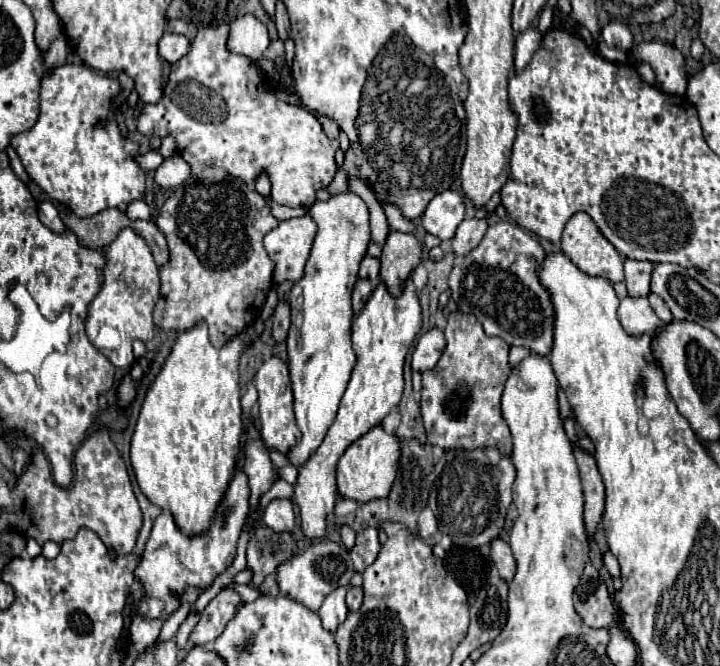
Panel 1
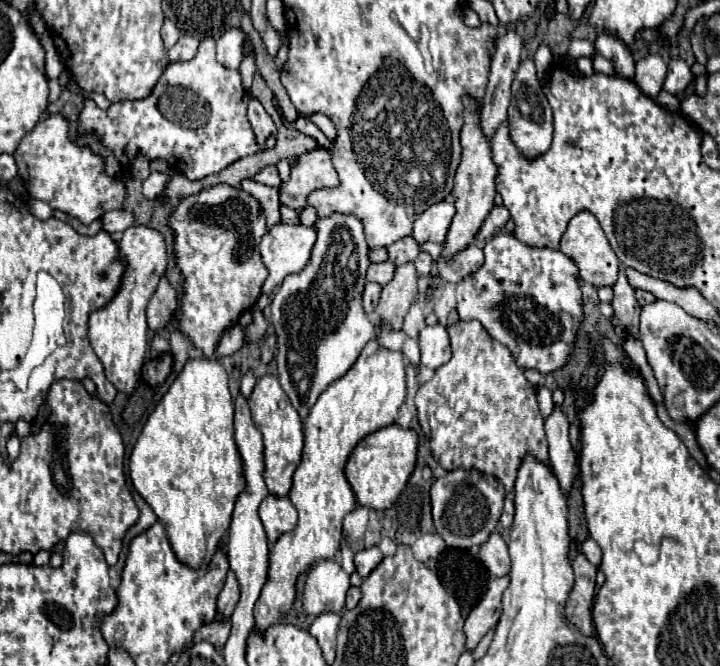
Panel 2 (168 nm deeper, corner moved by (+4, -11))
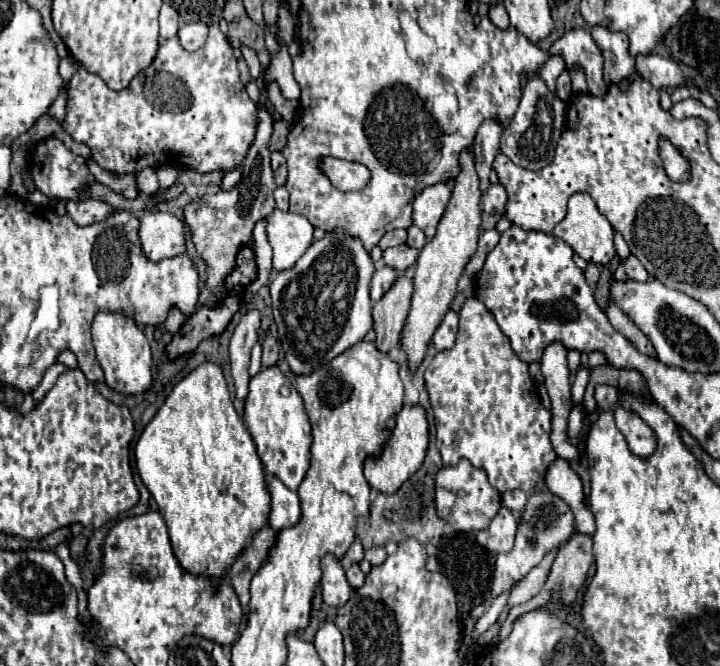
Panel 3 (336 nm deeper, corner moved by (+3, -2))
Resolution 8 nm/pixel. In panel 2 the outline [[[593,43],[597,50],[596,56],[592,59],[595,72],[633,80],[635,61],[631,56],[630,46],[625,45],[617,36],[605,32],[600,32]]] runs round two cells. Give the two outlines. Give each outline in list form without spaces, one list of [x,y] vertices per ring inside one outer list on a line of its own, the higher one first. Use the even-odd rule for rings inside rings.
[[[600,32],[593,43],[598,54],[612,61],[617,75],[633,80],[635,61],[631,56],[630,46],[625,45],[617,36],[605,32]]]
[[[596,54],[594,56],[594,59],[592,59],[593,62],[593,69],[595,72],[601,72],[602,74],[607,74],[607,76],[614,76],[617,75],[614,64],[612,61],[607,60],[600,54]]]

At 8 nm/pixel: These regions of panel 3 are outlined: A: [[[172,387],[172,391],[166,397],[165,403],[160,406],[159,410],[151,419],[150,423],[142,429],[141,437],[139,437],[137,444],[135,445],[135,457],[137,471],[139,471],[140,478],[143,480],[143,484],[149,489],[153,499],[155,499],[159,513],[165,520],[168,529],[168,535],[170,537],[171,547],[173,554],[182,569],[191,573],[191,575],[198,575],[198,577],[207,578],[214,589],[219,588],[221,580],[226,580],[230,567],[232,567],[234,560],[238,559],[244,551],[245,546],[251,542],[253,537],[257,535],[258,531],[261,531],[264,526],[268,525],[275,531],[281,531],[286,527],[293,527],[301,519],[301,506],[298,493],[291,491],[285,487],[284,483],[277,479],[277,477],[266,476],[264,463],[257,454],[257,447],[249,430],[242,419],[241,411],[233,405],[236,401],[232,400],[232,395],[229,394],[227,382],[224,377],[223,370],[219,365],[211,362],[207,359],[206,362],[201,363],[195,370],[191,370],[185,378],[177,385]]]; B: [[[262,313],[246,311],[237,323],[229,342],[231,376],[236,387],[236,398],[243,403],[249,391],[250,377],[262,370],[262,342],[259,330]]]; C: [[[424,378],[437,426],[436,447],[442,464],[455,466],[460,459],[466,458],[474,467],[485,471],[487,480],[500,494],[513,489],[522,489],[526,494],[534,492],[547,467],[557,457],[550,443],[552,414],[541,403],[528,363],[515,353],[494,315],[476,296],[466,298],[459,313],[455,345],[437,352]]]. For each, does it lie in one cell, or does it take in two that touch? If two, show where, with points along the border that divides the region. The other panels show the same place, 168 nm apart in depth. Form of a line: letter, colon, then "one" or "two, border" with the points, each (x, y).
A: two, border (267, 477), (269, 494), (267, 524)
B: two, border (258, 340), (249, 353), (247, 372), (250, 376)
C: one

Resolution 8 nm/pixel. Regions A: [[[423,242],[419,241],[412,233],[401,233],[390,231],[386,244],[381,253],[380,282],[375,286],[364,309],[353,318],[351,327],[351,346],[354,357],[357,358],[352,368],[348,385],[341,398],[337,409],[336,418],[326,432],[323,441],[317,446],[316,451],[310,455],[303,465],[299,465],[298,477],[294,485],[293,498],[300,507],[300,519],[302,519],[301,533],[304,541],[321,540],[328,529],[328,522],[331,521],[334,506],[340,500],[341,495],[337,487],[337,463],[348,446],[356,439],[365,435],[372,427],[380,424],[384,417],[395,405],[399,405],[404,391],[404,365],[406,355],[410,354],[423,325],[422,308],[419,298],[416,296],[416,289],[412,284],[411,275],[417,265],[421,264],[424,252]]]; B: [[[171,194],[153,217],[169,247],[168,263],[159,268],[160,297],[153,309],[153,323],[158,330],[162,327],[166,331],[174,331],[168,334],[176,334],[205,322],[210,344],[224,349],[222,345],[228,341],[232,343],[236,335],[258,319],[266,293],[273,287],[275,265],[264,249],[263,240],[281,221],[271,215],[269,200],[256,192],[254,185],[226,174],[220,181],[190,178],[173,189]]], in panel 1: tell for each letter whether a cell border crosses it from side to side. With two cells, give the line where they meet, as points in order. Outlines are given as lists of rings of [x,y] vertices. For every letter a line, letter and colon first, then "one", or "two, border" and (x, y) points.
A: two, border (410, 278), (404, 283), (397, 297), (393, 296), (380, 282)
B: one

